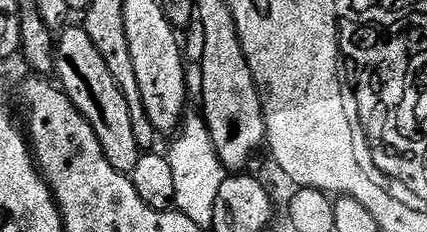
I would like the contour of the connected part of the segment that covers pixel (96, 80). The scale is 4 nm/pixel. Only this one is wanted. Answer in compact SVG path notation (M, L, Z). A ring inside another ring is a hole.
M68 25L58 35L55 74L58 85L69 96L71 103L79 109L81 116L85 116L85 120L89 120L105 152L105 160L109 160L109 164L113 164L117 172L130 176L133 168L137 168L137 160L141 153L137 136L133 136L133 116L129 116L129 104L121 88L113 80L109 68L105 68L101 52L93 48L93 40L89 40L82 25Z

